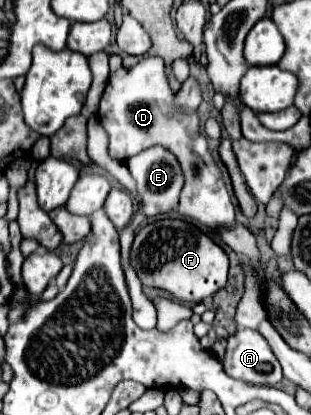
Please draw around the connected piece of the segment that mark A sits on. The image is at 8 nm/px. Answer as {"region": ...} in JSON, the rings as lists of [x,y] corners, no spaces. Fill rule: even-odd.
{"region":[[[239,328],[229,336],[223,366],[229,376],[249,384],[275,386],[283,380],[281,364],[257,330]]]}

